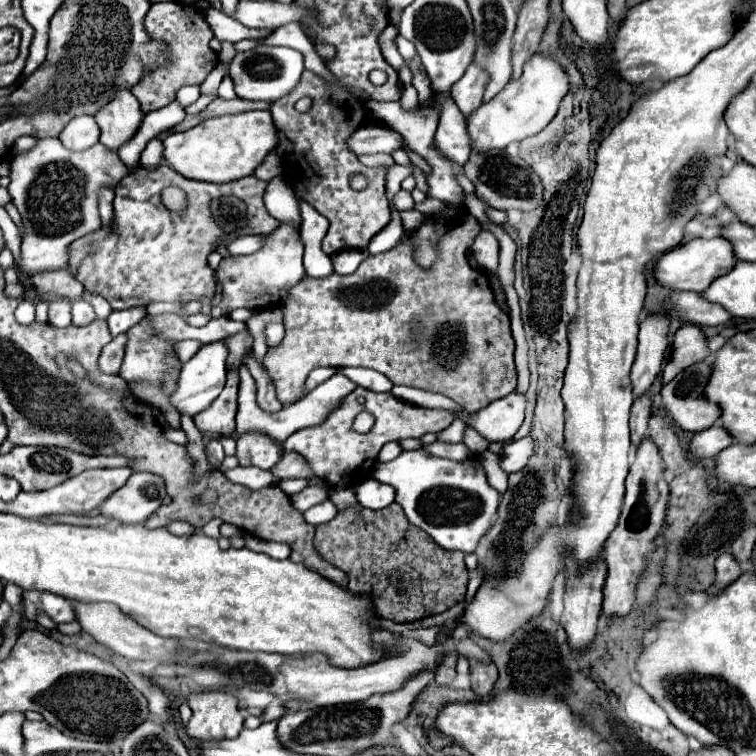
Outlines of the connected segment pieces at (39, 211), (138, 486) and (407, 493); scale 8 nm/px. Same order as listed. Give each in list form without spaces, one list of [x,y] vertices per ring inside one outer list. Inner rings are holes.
[[[48,137],[38,139],[36,147],[26,155],[14,157],[8,191],[26,229],[22,239],[22,267],[28,273],[66,269],[70,243],[100,227],[98,191],[102,187],[114,189],[126,175],[128,169],[124,163],[102,143],[76,153],[68,151],[56,137]]]
[[[133,472],[124,487],[112,493],[100,507],[100,513],[120,523],[144,523],[164,501],[163,479],[148,472]]]
[[[402,451],[394,461],[388,463],[376,463],[372,477],[380,483],[392,485],[396,489],[396,503],[404,509],[408,521],[422,531],[426,531],[440,547],[450,551],[462,551],[462,553],[474,553],[480,537],[490,529],[492,515],[496,513],[500,493],[490,487],[480,455],[470,455],[466,461],[450,461],[440,459],[434,455],[428,455],[426,451]]]

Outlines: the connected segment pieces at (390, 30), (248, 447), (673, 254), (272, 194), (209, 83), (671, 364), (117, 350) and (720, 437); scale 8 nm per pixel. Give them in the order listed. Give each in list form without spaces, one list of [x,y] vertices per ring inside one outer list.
[[[388,25],[388,27],[382,31],[382,35],[379,36],[378,42],[385,60],[399,71],[405,61],[400,55],[395,43],[396,35],[398,35],[398,29],[396,29],[394,25]]]
[[[248,431],[236,441],[236,457],[240,465],[256,465],[260,469],[270,469],[282,457],[284,449],[274,439],[266,439],[266,435],[258,435],[258,431]]]
[[[716,235],[712,239],[692,239],[690,243],[674,247],[672,251],[668,251],[660,257],[658,269],[656,269],[656,279],[660,285],[664,285],[668,289],[702,293],[714,279],[718,279],[726,271],[732,271],[734,263],[736,263],[736,259],[734,259],[732,243],[728,239],[722,239],[722,235]]]
[[[274,177],[264,195],[264,203],[268,213],[280,223],[300,225],[300,205],[292,187],[284,181],[284,177]]]
[[[218,63],[216,67],[214,67],[214,71],[206,77],[206,81],[200,85],[200,91],[202,93],[212,93],[212,95],[216,95],[216,89],[218,89],[218,85],[220,85],[220,81],[226,77],[226,71],[224,71],[224,67],[222,67],[222,63]]]
[[[692,323],[682,325],[672,341],[672,355],[670,361],[664,365],[664,383],[672,381],[680,371],[690,367],[696,361],[702,361],[710,355],[706,345],[706,335],[700,327],[694,327]]]
[[[120,333],[108,345],[104,345],[104,349],[100,353],[100,361],[98,361],[102,371],[106,371],[110,375],[118,375],[120,363],[124,359],[124,345],[126,345],[126,333]]]
[[[718,423],[710,429],[704,429],[700,433],[694,433],[690,451],[696,457],[716,457],[722,449],[730,447],[734,443],[734,437]]]

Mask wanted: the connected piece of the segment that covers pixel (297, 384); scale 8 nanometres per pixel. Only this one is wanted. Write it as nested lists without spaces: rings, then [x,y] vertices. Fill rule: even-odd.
[[[466,215],[440,243],[440,257],[432,269],[422,271],[412,261],[412,245],[408,233],[402,243],[386,253],[370,255],[350,275],[328,275],[322,279],[304,277],[288,291],[288,299],[282,307],[286,337],[276,349],[268,349],[264,367],[276,387],[278,401],[290,405],[304,397],[304,381],[314,367],[368,367],[386,375],[394,385],[416,387],[450,397],[464,411],[480,411],[494,399],[500,399],[516,389],[514,369],[514,339],[510,333],[510,319],[494,303],[488,277],[472,269],[466,259],[466,251],[474,237],[480,233],[480,225],[472,215]],[[420,323],[420,337],[414,339],[412,327]]]

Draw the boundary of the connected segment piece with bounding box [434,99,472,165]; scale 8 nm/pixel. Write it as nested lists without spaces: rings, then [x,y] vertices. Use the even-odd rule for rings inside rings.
[[[446,99],[446,105],[442,105],[440,113],[440,125],[436,131],[436,147],[450,157],[452,161],[464,165],[470,157],[470,137],[466,135],[466,121],[458,111],[454,111],[452,99]]]

